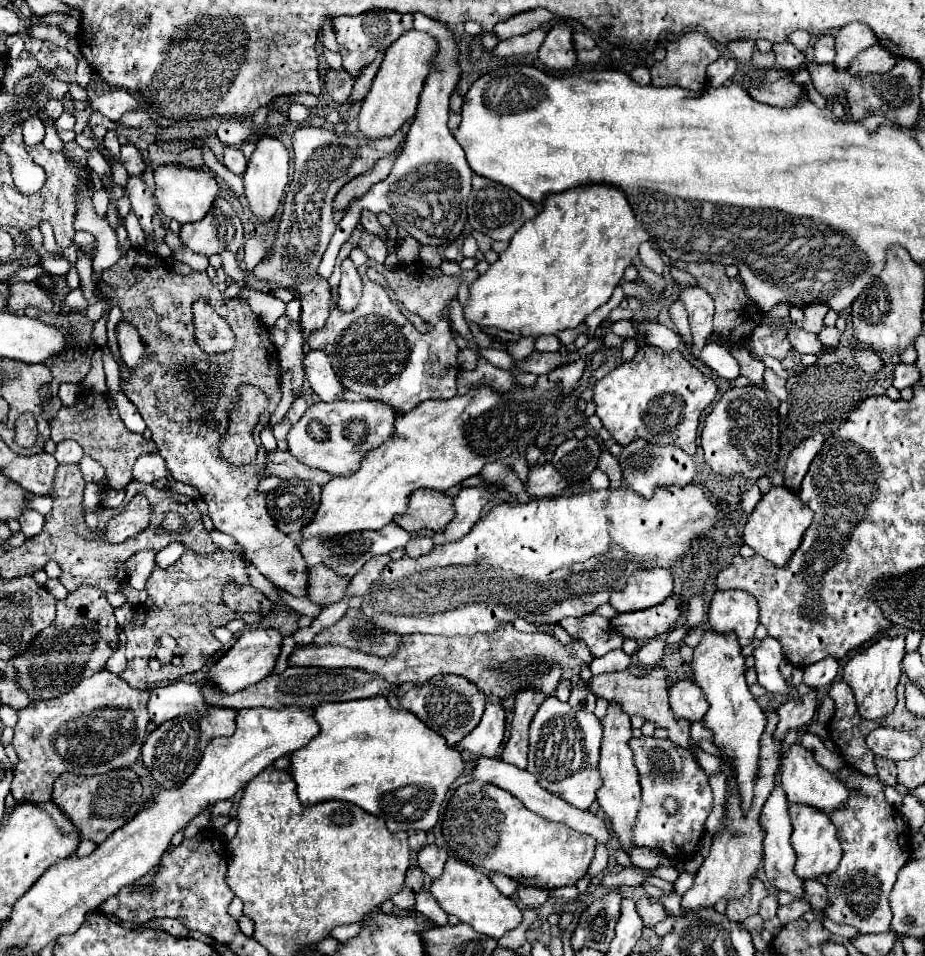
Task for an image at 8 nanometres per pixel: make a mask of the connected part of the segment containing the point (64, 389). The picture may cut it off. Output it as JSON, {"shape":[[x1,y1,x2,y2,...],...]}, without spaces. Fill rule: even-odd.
{"shape":[[63,383,59,387,59,397,65,405,71,405,75,403,75,399,79,397,79,385,71,385,71,383]]}

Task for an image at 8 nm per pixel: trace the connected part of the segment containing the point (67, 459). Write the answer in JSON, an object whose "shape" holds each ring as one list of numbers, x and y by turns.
{"shape":[[61,441,61,443,57,443,55,459,59,463,79,463,81,457,83,457,83,449,79,447,79,443,75,443,75,441]]}

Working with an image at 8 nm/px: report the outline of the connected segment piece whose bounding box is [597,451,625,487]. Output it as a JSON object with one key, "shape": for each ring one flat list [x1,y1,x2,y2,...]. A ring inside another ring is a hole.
{"shape":[[607,451,601,453,597,467,611,479,611,487,625,487,623,477,621,477,621,471,619,471,619,461,617,461,615,455,611,455]]}

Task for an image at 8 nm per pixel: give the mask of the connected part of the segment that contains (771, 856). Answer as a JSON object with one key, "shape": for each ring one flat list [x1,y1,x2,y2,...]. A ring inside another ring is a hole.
{"shape":[[777,773,777,785,771,793,771,797,765,801,763,805,763,813,761,813,761,825,765,829,765,853,763,853,763,867,765,867,765,875,769,879,769,883,777,889,777,891,785,891,793,897,801,897,803,895,803,879,799,879,793,871,795,867,795,851,791,847,791,821,787,815,787,797,781,789,781,773]]}

